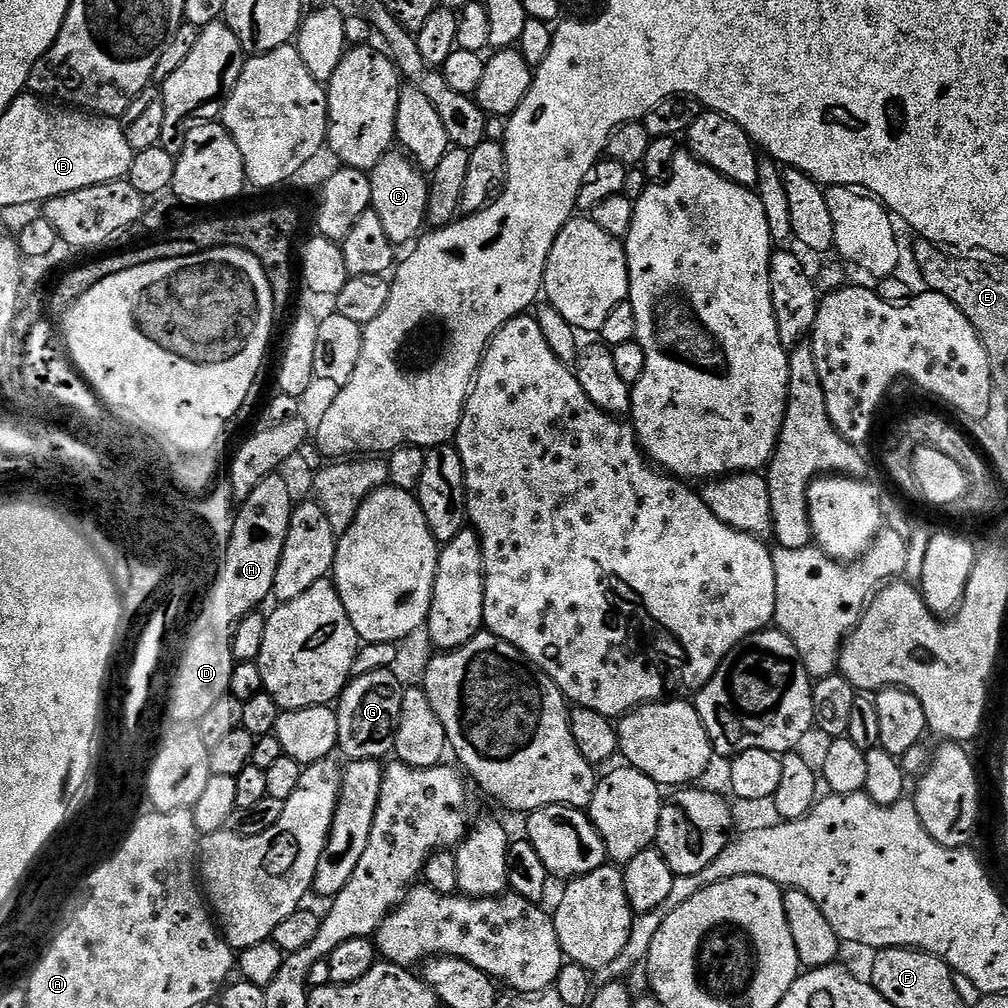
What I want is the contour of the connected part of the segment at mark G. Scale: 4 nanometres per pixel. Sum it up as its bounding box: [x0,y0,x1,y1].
[336,670,404,761]

